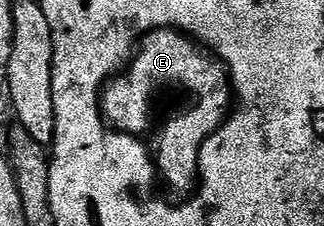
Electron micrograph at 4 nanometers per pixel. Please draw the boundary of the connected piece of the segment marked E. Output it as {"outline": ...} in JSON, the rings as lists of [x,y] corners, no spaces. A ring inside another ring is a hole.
{"outline":[[[156,29],[142,38],[125,70],[113,78],[100,94],[100,112],[117,132],[142,135],[150,125],[150,108],[154,105],[154,96],[161,89],[183,89],[186,92],[186,97],[190,100],[186,109],[180,110],[175,117],[167,119],[166,126],[158,133],[158,142],[152,145],[157,176],[161,180],[163,177],[167,187],[175,189],[176,192],[182,193],[181,195],[189,194],[197,186],[200,151],[208,138],[222,126],[232,105],[232,86],[225,68],[213,56],[210,58],[205,55],[210,56],[203,52],[189,36],[173,29]]]}

